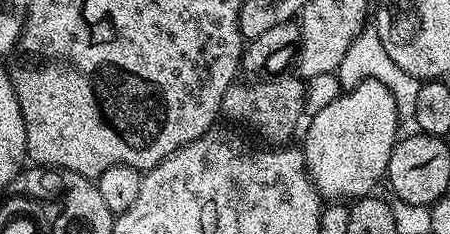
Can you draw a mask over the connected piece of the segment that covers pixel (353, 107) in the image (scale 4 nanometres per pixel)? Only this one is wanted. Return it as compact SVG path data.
M368 78L353 90L344 90L336 97L334 104L326 104L322 112L311 115L307 121L308 131L304 134L304 142L302 141L304 163L321 199L355 200L371 195L375 191L372 189L387 175L390 152L398 141L396 125L401 125L402 122L390 88L378 80Z

